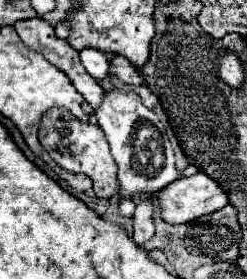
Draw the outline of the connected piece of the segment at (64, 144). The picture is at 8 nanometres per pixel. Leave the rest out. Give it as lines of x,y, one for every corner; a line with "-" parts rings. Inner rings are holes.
53,107
49,109
39,123
39,141
49,151
53,161
71,173
83,173
93,181
93,191
97,197
111,199
119,191
117,183
117,163
109,153
109,143
105,141
105,133
95,123
81,123
65,108
-
61,129
67,129
67,135
61,135

